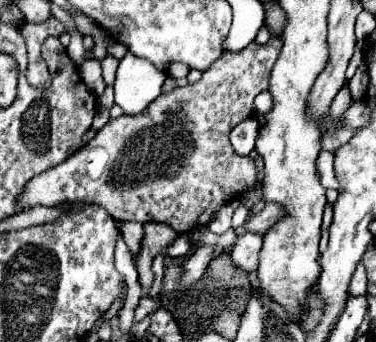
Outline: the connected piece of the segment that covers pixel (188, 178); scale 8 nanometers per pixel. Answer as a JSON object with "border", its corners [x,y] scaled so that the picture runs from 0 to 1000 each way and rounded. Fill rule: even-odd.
{"border":[[[721,111],[721,117],[715,117],[710,129],[699,129],[699,135],[673,123],[673,129],[662,129],[657,140],[646,140],[641,152],[593,152],[593,158],[582,164],[582,175],[572,175],[572,181],[540,211],[540,228],[535,228],[529,240],[497,246],[497,251],[487,251],[487,257],[465,257],[465,263],[455,263],[449,275],[428,275],[428,281],[402,304],[402,333],[396,333],[396,316],[391,316],[386,327],[370,327],[370,333],[359,333],[359,339],[332,339],[332,333],[327,333],[327,339],[316,339],[316,345],[290,351],[290,357],[253,392],[253,404],[237,409],[231,427],[221,427],[210,444],[199,444],[189,462],[178,462],[178,468],[162,474],[157,485],[141,485],[141,491],[130,491],[130,497],[120,497],[114,509],[93,515],[93,520],[72,538],[66,561],[56,567],[56,614],[77,614],[77,608],[88,608],[88,602],[152,602],[152,596],[168,596],[168,591],[184,591],[184,596],[194,596],[194,591],[199,591],[199,596],[226,596],[226,591],[231,591],[231,596],[258,596],[258,602],[290,614],[306,643],[322,643],[322,649],[332,649],[332,643],[359,643],[359,649],[375,649],[375,655],[386,655],[386,649],[434,649],[434,655],[449,655],[471,684],[503,684],[503,678],[513,678],[519,667],[556,655],[556,643],[566,637],[566,626],[572,626],[593,596],[604,596],[609,585],[620,585],[620,579],[652,567],[657,550],[678,544],[678,532],[684,532],[684,497],[678,497],[673,462],[625,450],[625,439],[620,439],[620,427],[614,427],[614,415],[609,415],[609,386],[614,386],[636,357],[646,357],[646,351],[657,351],[657,345],[668,339],[673,287],[678,287],[689,269],[710,263],[710,251],[715,251],[715,211],[721,211],[726,187],[731,187],[742,152],[747,152],[747,117],[742,117],[742,111]]]}

